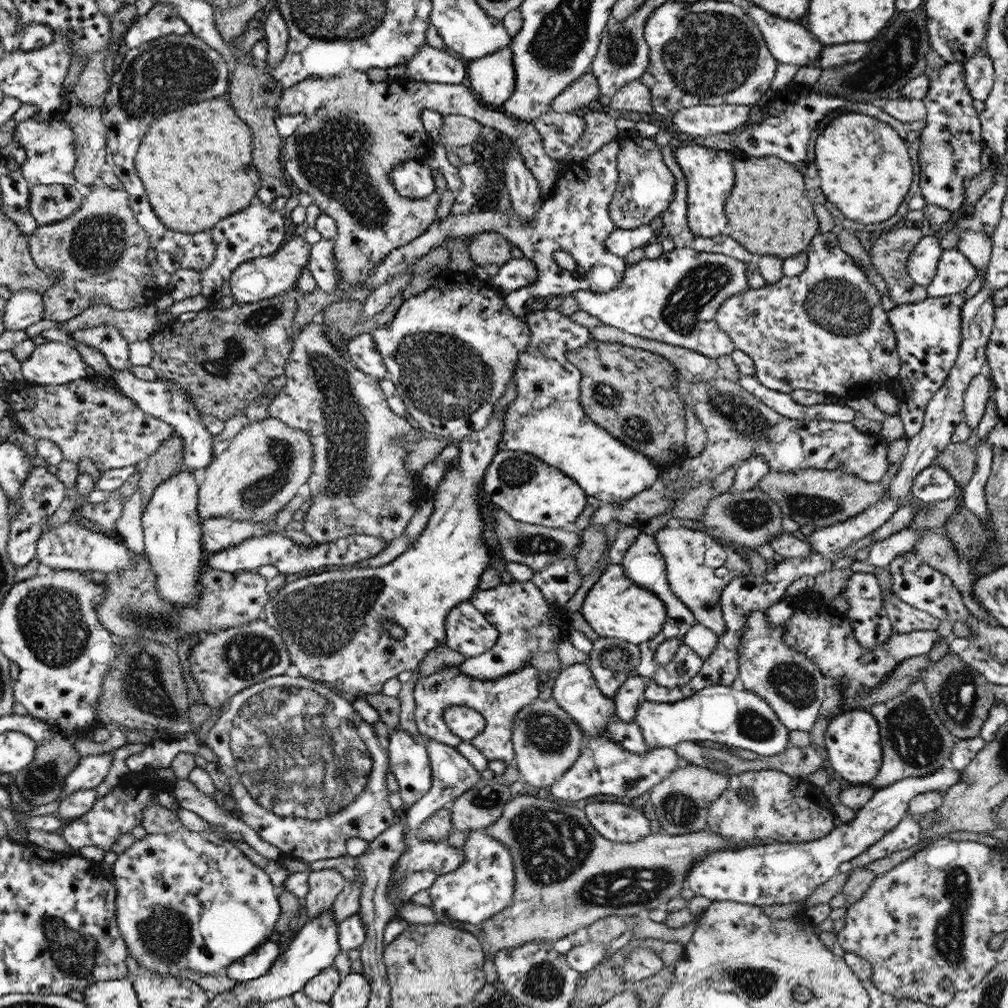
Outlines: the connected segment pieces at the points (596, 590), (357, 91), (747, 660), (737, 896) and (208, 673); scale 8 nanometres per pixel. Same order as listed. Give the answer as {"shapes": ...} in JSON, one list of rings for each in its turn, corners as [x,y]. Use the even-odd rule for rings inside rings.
{"shapes":[[[[620,563],[610,565],[600,575],[587,592],[580,612],[600,637],[619,638],[620,641],[636,645],[650,642],[666,622],[666,605],[662,599],[626,577]]],[[[350,70],[328,79],[316,75],[308,77],[297,85],[285,88],[277,103],[276,114],[288,114],[288,116],[304,114],[306,116],[306,121],[298,126],[298,130],[284,140],[281,158],[285,174],[294,185],[296,192],[309,194],[322,213],[336,220],[338,232],[334,240],[333,256],[342,290],[364,288],[373,271],[387,258],[388,254],[424,234],[432,225],[434,217],[437,216],[440,192],[434,191],[429,197],[421,199],[404,198],[398,194],[388,175],[394,166],[398,166],[398,162],[406,162],[410,158],[415,159],[416,150],[428,146],[428,140],[432,140],[425,132],[421,121],[422,110],[452,112],[477,120],[483,126],[498,128],[502,134],[517,141],[518,148],[522,151],[522,160],[538,182],[541,196],[544,199],[550,198],[554,190],[554,183],[558,176],[555,166],[557,161],[550,158],[544,151],[542,137],[536,127],[532,123],[524,123],[524,121],[518,121],[516,117],[510,117],[510,113],[496,111],[494,108],[485,106],[467,83],[442,84],[414,80],[401,83],[396,79],[373,82],[368,79],[365,71],[361,70]]],[[[751,611],[746,618],[742,642],[738,648],[738,669],[744,688],[752,694],[758,694],[780,719],[780,723],[790,732],[794,730],[809,732],[822,713],[820,706],[824,700],[824,690],[829,685],[828,678],[818,669],[818,665],[802,651],[792,649],[786,641],[786,624],[784,621],[772,625],[766,619],[766,613]]],[[[943,767],[941,770],[929,774],[928,777],[904,778],[899,782],[894,782],[891,786],[878,789],[872,798],[870,798],[870,801],[866,802],[866,805],[855,813],[856,817],[852,821],[842,823],[838,827],[835,826],[830,834],[818,840],[802,843],[750,845],[740,850],[714,850],[713,852],[709,852],[709,854],[697,858],[695,864],[691,866],[690,873],[686,875],[687,887],[692,892],[695,892],[695,896],[704,896],[704,898],[708,898],[711,902],[732,901],[762,906],[802,901],[804,898],[810,896],[810,893],[816,887],[832,878],[843,863],[849,862],[857,858],[860,854],[866,853],[866,850],[871,848],[870,846],[874,846],[882,836],[890,832],[890,829],[894,828],[906,815],[908,804],[912,801],[912,798],[926,792],[945,793],[959,782],[960,773],[962,772]]],[[[261,619],[204,635],[189,656],[190,672],[194,674],[204,701],[212,709],[257,682],[284,674],[292,664],[290,651],[280,631]]]]}

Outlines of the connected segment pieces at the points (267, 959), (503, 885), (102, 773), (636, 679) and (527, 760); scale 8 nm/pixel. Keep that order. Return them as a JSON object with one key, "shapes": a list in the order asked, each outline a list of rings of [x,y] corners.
{"shapes":[[[[277,936],[268,939],[264,944],[254,949],[254,952],[248,953],[245,957],[227,966],[227,975],[238,983],[265,975],[276,958],[280,956],[280,945],[276,939]]],[[[484,832],[468,834],[462,850],[466,856],[462,866],[449,874],[438,875],[430,886],[431,908],[438,916],[481,926],[486,919],[510,905],[514,897],[516,874],[506,846]]],[[[104,752],[97,756],[82,757],[78,762],[77,769],[69,774],[63,794],[58,801],[68,798],[78,790],[90,790],[98,787],[112,766],[113,754]]],[[[634,675],[628,677],[616,692],[614,698],[617,718],[624,723],[632,723],[636,717],[638,705],[644,697],[644,677]]],[[[539,697],[534,699],[530,705],[520,709],[513,720],[511,731],[511,742],[513,745],[514,759],[513,765],[519,772],[520,781],[528,783],[536,788],[547,787],[554,784],[556,778],[566,773],[580,757],[585,747],[584,733],[581,727],[572,719],[556,700],[545,699]]]]}

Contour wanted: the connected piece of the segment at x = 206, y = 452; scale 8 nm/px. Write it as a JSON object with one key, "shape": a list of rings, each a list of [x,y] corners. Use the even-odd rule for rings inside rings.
{"shape":[[[114,370],[112,376],[113,384],[126,397],[133,399],[135,403],[146,413],[153,415],[154,418],[161,418],[164,422],[170,423],[174,427],[175,434],[181,436],[185,440],[185,464],[183,470],[202,470],[206,468],[214,458],[212,454],[212,437],[209,430],[204,428],[200,412],[190,397],[185,394],[177,385],[156,379],[154,382],[146,382],[146,380],[135,377],[130,371]]]}

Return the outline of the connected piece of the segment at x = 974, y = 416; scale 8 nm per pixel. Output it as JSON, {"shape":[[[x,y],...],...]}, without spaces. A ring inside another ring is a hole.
{"shape":[[[985,372],[972,378],[967,392],[963,396],[965,420],[972,432],[975,432],[980,419],[984,416],[988,398],[992,396],[993,380]]]}

